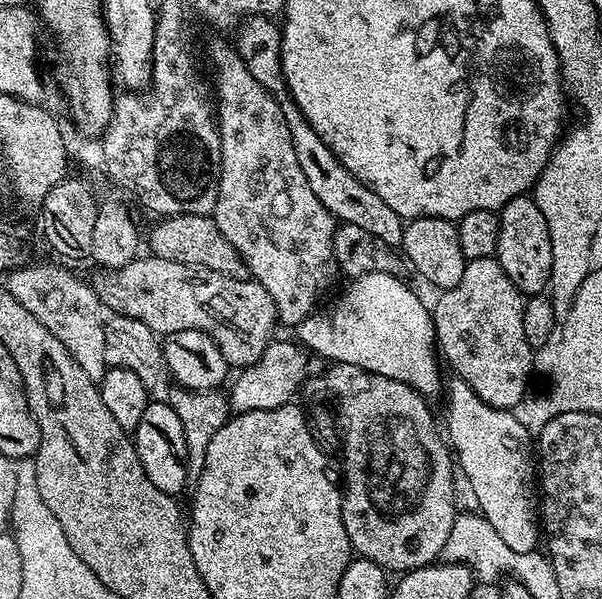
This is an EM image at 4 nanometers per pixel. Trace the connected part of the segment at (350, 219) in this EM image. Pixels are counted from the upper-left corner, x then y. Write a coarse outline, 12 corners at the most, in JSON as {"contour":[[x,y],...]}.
{"contour":[[265,25],[238,54],[279,98],[297,163],[338,222],[398,248],[404,218],[333,155],[285,97],[282,30]]}

